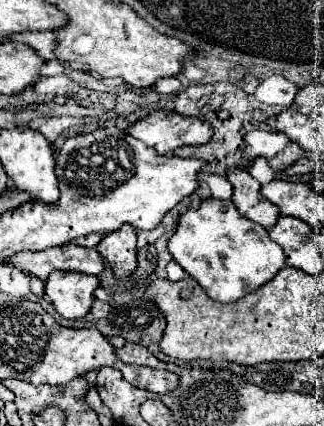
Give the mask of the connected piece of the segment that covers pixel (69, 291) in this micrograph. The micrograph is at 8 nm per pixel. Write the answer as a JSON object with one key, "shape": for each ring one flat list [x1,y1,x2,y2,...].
{"shape":[[51,272,45,282,45,294,67,320,83,318,91,310,95,288,99,288,99,278,81,272]]}

